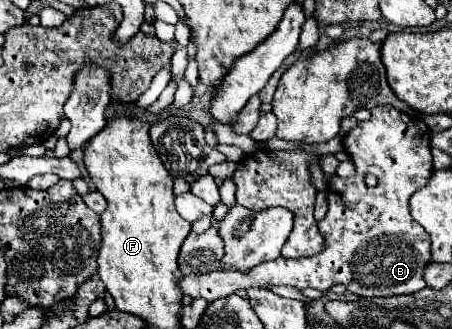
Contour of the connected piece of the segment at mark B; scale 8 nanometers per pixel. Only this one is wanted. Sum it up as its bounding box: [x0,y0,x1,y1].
[179,106,431,302]

